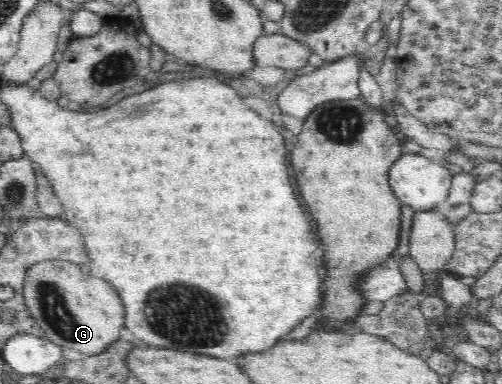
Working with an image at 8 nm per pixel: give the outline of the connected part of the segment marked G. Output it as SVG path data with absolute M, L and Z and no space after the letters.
M46 260L35 263L33 266L28 267L26 270L26 277L23 281L23 298L24 303L28 312L28 315L34 319L36 325L41 327L42 333L44 333L44 338L56 345L59 345L66 351L69 355L78 355L78 356L94 356L100 355L110 347L114 341L118 340L120 337L120 331L125 329L125 313L124 313L124 304L120 299L120 296L114 291L114 287L110 285L110 283L106 283L106 281L102 281L102 279L94 279L94 277L90 277L90 275L86 275L84 271L82 271L82 267L80 264L75 264L72 262L65 262L62 260Z

